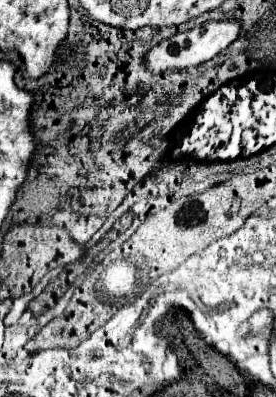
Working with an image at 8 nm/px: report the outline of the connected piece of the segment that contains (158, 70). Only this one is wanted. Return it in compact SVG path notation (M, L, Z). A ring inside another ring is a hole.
M228 20L228 22L206 22L202 26L196 26L192 30L186 32L178 32L172 38L168 38L166 42L160 42L158 46L152 46L144 56L144 68L152 74L162 74L166 70L182 70L182 68L190 68L190 66L198 66L202 62L208 62L210 58L214 58L218 52L222 52L228 44L232 44L238 38L240 26L236 20Z

